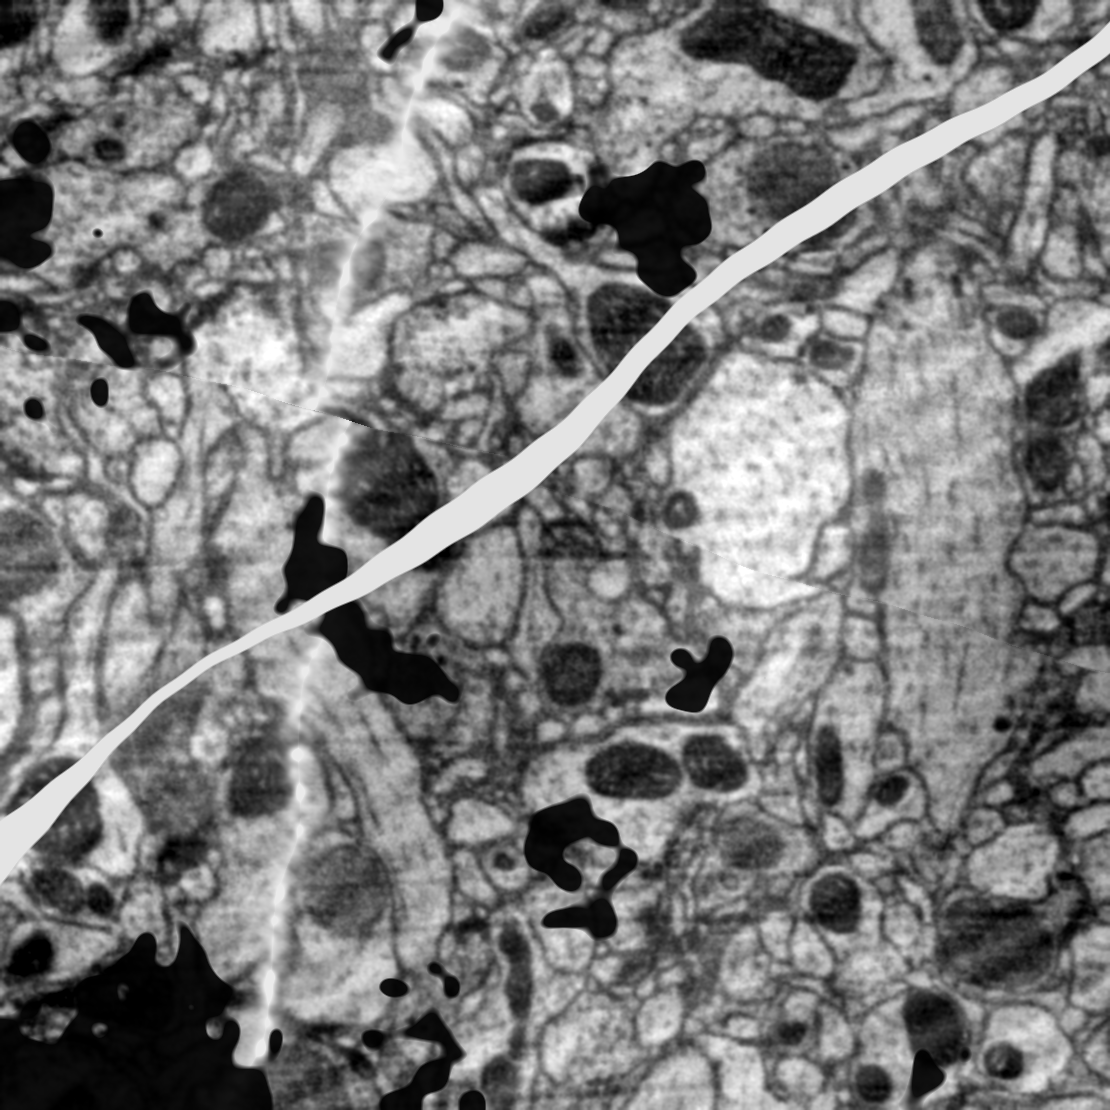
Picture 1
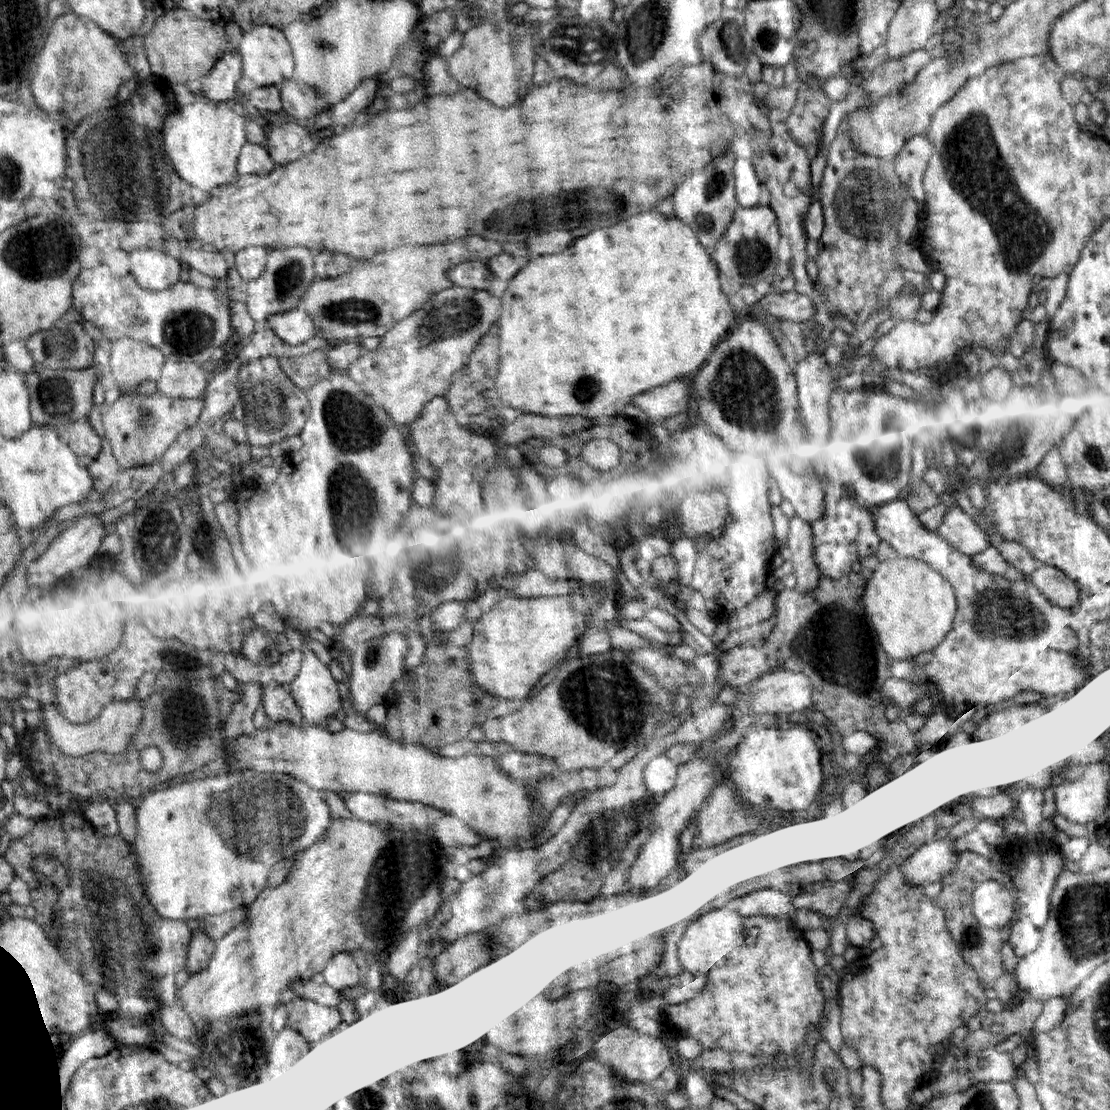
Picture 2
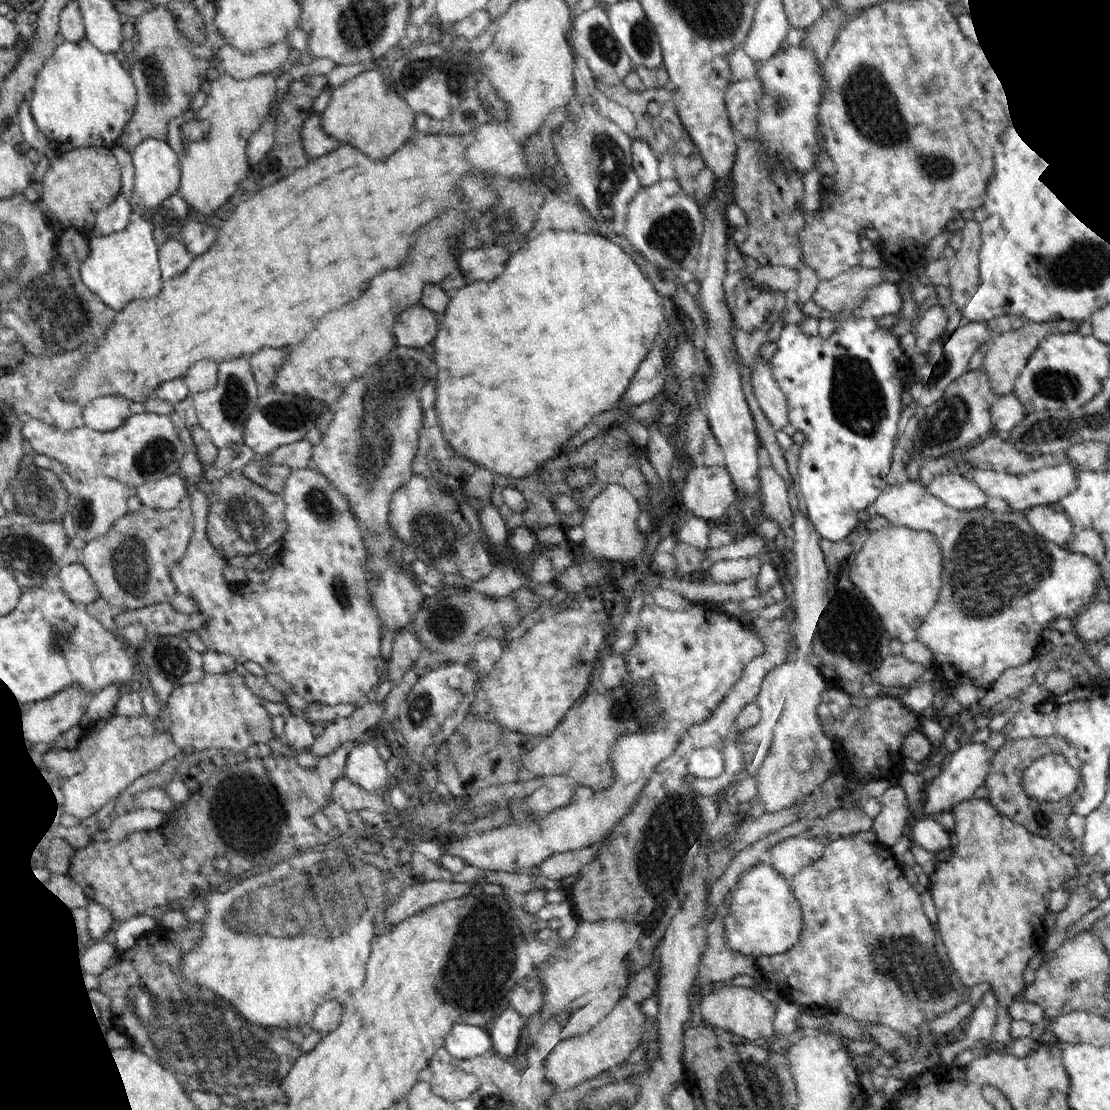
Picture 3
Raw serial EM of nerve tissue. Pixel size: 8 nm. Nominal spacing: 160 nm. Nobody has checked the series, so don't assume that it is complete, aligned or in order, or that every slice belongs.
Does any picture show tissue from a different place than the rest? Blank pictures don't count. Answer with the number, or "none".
none

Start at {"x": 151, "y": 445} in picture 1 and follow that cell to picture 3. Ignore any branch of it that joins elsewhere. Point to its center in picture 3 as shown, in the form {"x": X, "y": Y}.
{"x": 763, "y": 916}

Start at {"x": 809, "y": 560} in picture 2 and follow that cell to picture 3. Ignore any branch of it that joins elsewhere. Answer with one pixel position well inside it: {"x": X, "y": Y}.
{"x": 798, "y": 683}

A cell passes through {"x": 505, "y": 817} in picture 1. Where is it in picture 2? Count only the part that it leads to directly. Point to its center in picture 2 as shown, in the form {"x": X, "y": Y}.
{"x": 313, "y": 689}

